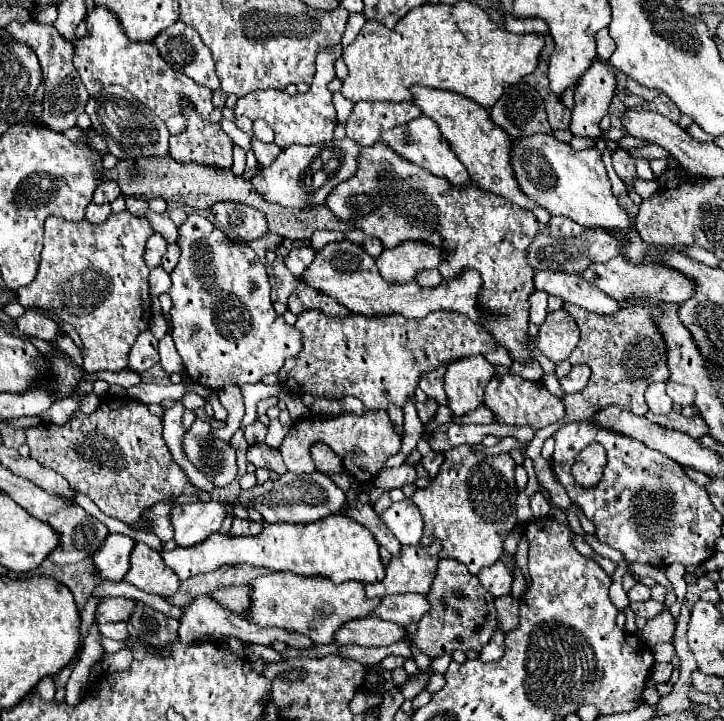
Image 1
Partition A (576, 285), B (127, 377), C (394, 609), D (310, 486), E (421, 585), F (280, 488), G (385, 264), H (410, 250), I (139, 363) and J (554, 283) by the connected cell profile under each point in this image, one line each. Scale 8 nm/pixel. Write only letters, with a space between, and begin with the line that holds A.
A J
B
C
D F
E
G H
I

